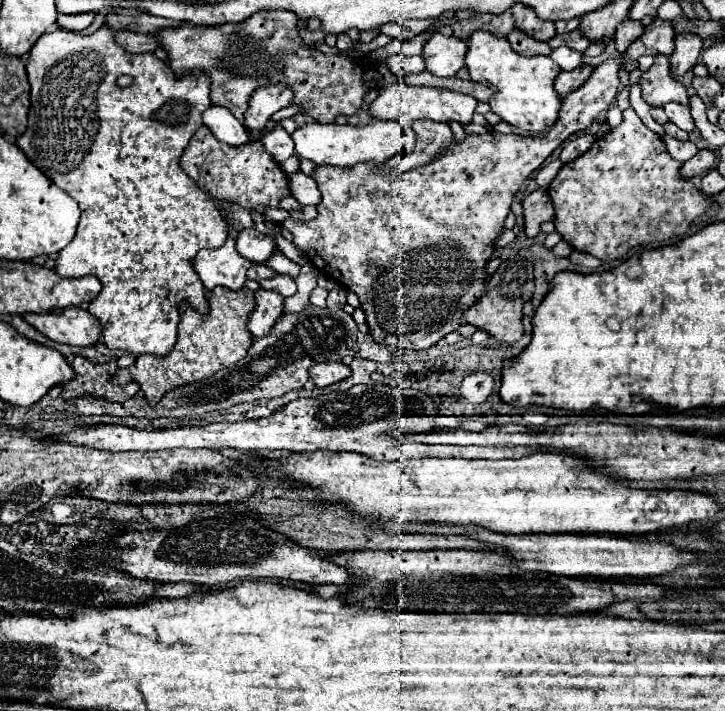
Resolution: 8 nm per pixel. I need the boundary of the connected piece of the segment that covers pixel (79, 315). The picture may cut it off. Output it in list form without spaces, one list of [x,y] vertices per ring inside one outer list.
[[[67,307],[45,315],[25,315],[25,321],[47,339],[65,345],[89,347],[101,337],[101,323],[89,315],[85,307]]]

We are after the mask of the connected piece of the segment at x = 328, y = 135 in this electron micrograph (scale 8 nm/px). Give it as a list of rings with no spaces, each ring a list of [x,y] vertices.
[[[371,121],[363,127],[353,125],[337,125],[337,123],[311,123],[299,127],[291,135],[295,143],[295,153],[301,159],[309,159],[317,165],[333,165],[333,167],[355,167],[357,163],[385,163],[389,157],[397,155],[405,145],[405,135],[395,121]]]

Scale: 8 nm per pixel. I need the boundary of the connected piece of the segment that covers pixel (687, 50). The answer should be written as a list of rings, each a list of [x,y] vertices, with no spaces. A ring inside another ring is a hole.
[[[679,33],[675,39],[675,51],[669,57],[671,61],[671,73],[675,77],[685,75],[689,69],[693,69],[699,61],[703,49],[703,41],[701,37],[697,37],[695,33]]]

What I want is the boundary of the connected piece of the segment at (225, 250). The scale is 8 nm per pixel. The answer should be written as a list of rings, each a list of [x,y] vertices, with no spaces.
[[[227,237],[227,243],[221,249],[201,249],[193,267],[207,291],[213,291],[215,287],[239,291],[245,285],[245,273],[251,263],[237,253],[235,237]]]

